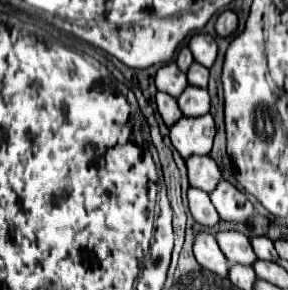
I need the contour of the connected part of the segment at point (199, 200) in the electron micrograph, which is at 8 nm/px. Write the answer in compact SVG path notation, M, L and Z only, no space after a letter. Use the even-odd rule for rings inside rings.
M189 188L189 210L195 222L203 224L203 226L215 226L219 222L219 214L217 210L213 210L213 204L209 200L209 194L199 190L199 188Z

